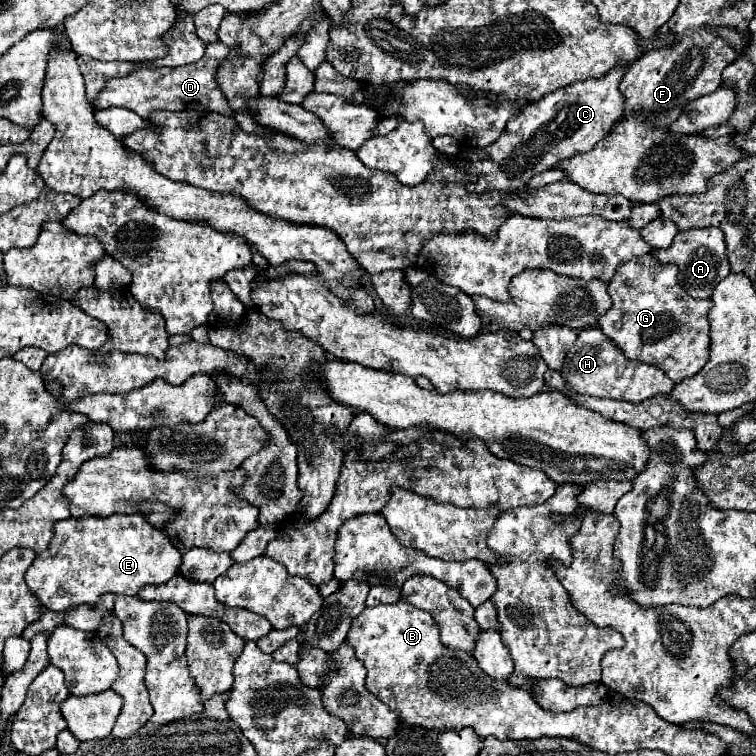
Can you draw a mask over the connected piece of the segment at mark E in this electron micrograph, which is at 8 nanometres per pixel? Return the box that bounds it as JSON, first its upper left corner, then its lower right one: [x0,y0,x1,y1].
[27,515,181,611]

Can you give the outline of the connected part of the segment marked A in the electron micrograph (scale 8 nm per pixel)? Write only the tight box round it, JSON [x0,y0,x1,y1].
[653,227,729,299]

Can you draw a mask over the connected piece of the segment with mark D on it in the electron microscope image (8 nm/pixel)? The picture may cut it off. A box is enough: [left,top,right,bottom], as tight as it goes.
[95,41,235,119]

